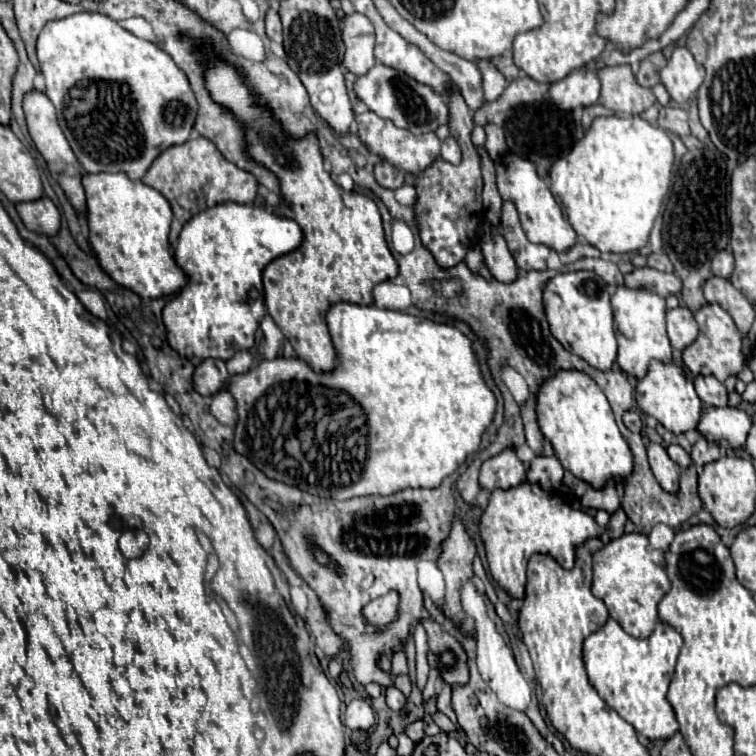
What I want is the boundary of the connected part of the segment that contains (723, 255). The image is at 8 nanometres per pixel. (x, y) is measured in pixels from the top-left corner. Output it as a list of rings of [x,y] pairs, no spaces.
[[[718,251],[716,257],[712,259],[712,273],[716,277],[724,277],[728,279],[732,275],[732,269],[734,269],[734,257],[730,251]]]

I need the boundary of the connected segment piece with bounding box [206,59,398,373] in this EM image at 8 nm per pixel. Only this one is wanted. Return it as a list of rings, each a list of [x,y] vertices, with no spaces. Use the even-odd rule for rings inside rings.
[[[218,59],[208,61],[206,87],[212,99],[230,109],[246,125],[250,157],[280,177],[282,205],[278,215],[294,219],[304,231],[304,241],[298,249],[274,259],[264,269],[266,309],[296,355],[314,371],[326,373],[338,365],[338,353],[326,325],[326,311],[340,301],[372,305],[374,285],[394,279],[398,263],[386,245],[376,203],[366,195],[346,193],[338,187],[324,169],[316,135],[310,133],[300,141],[288,137],[270,111],[256,105],[242,79],[242,73],[232,65]]]

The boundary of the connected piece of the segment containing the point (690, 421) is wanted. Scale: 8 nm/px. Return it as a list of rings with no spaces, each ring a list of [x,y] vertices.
[[[654,361],[650,365],[646,377],[640,379],[636,385],[636,401],[638,401],[638,407],[646,415],[652,415],[672,435],[682,435],[690,429],[696,429],[696,425],[702,417],[702,401],[696,395],[694,385],[686,379],[686,373],[680,367],[676,367],[674,363],[664,365],[660,361]]]

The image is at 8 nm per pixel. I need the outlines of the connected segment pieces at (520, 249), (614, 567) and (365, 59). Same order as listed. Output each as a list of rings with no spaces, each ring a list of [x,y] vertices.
[[[504,201],[502,205],[502,237],[506,239],[518,269],[524,269],[524,271],[546,269],[546,259],[550,255],[550,249],[546,245],[536,245],[528,241],[528,237],[520,227],[518,211],[512,201]]]
[[[624,533],[594,555],[592,595],[602,599],[610,611],[610,617],[620,621],[620,627],[636,639],[650,637],[658,621],[656,607],[668,589],[670,579],[666,575],[664,553],[652,549],[648,537],[642,533]]]
[[[352,13],[344,17],[342,23],[342,41],[346,47],[344,65],[354,75],[364,75],[372,69],[374,61],[374,25],[368,17]]]

